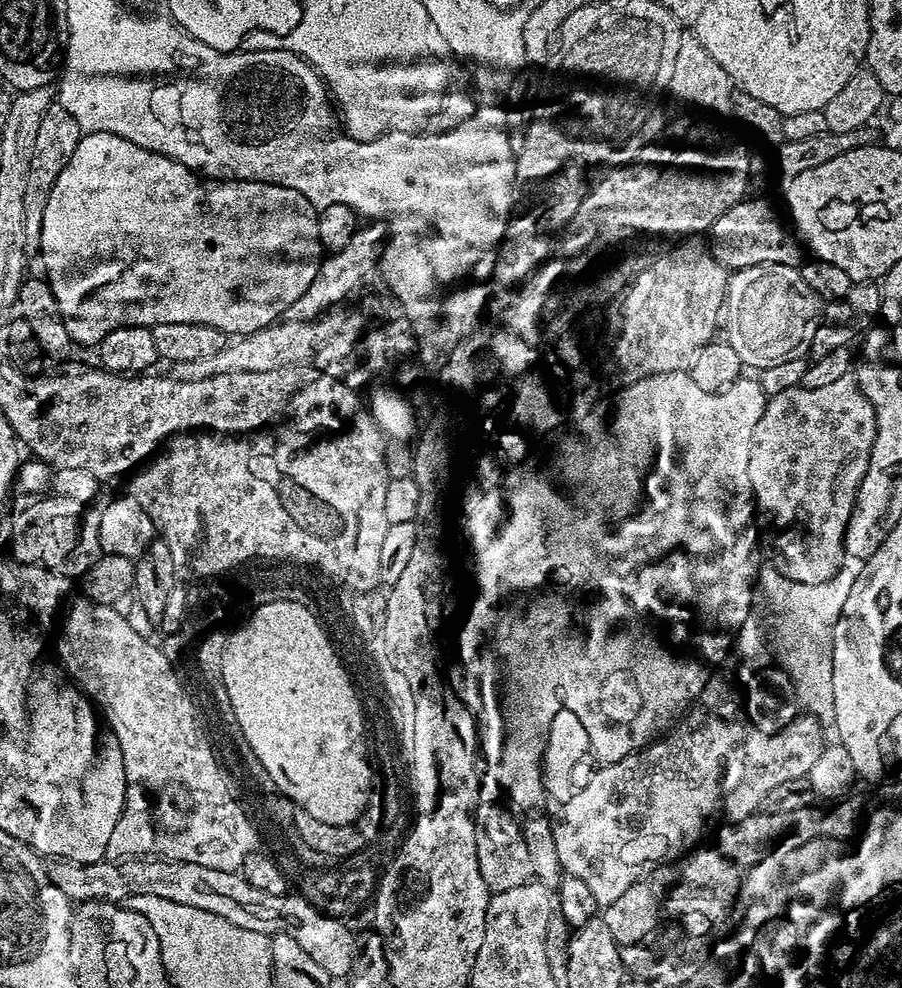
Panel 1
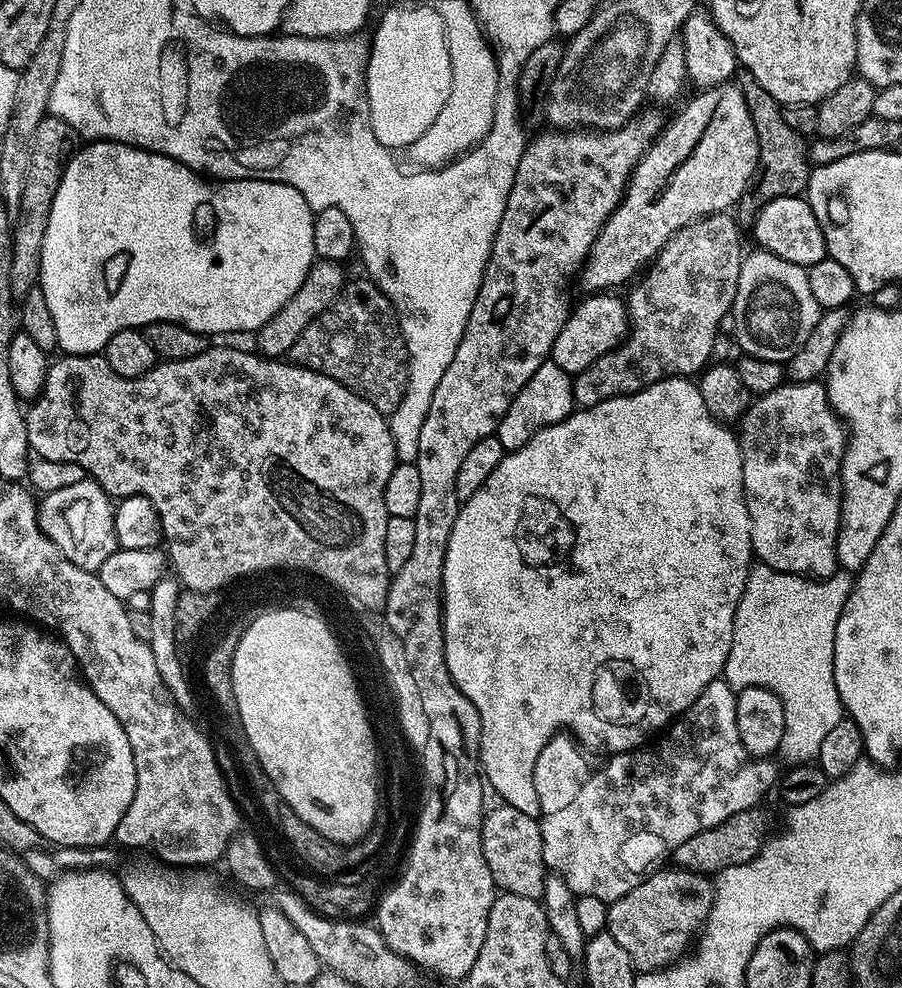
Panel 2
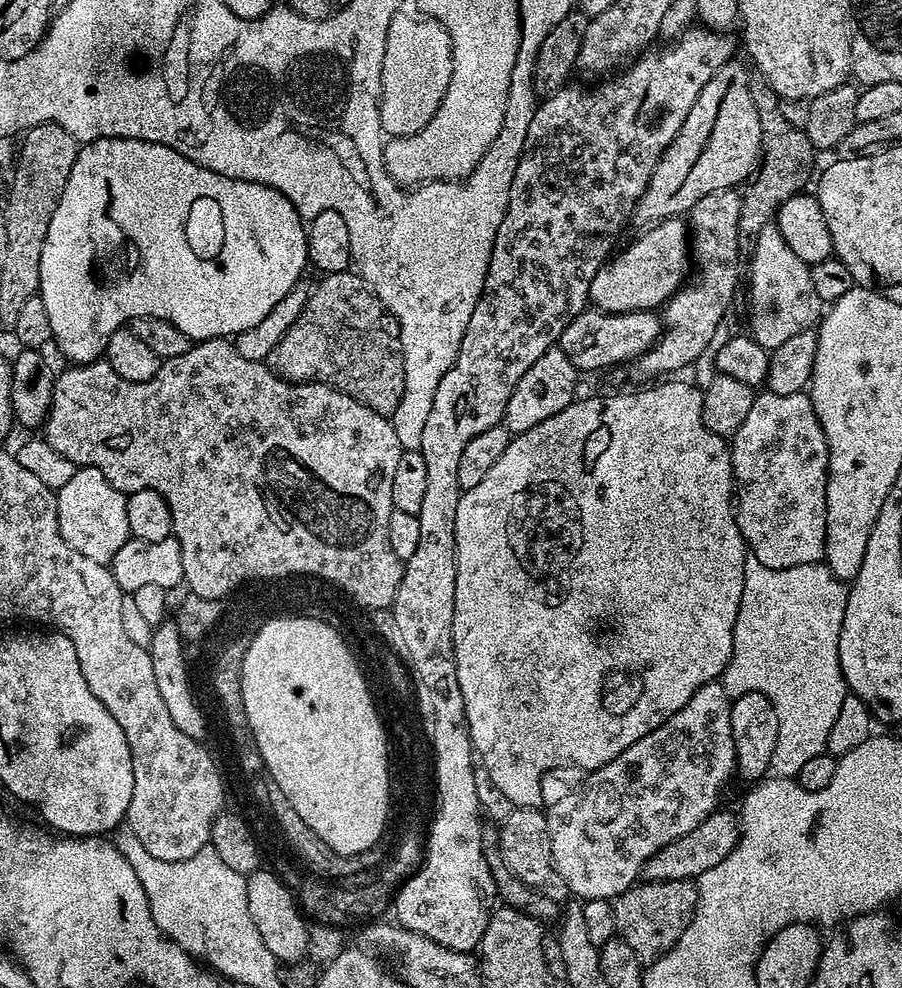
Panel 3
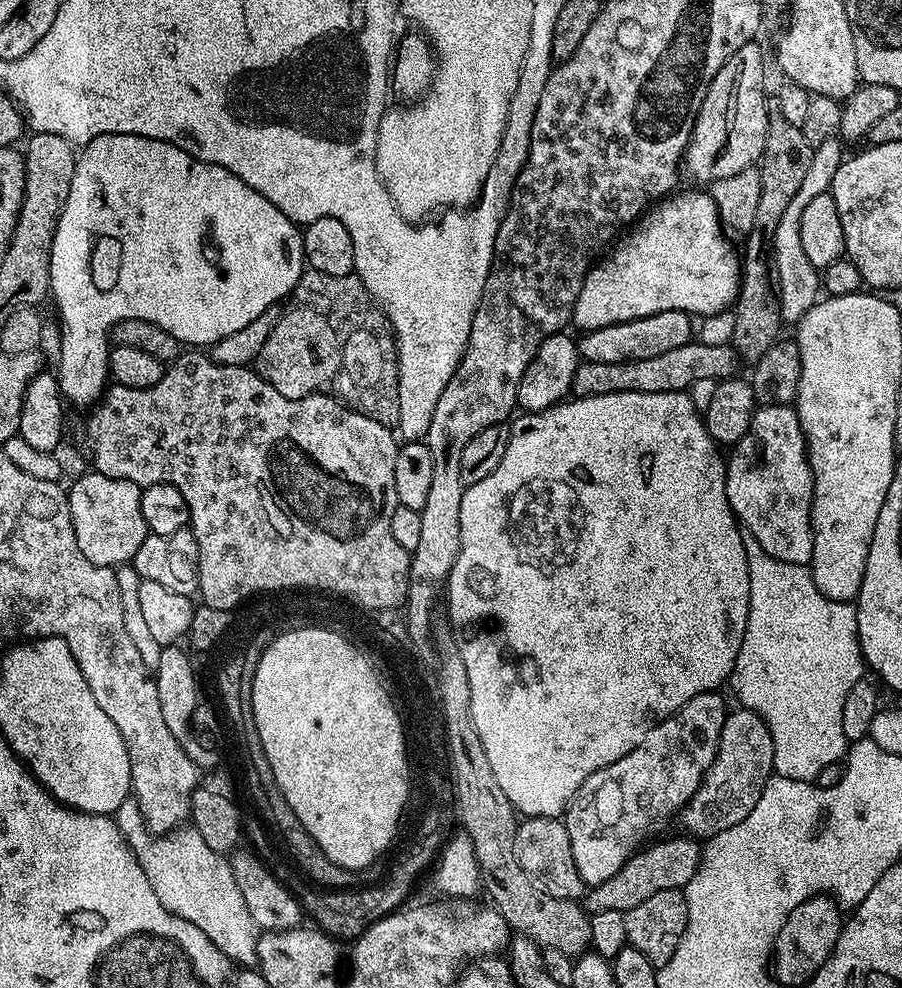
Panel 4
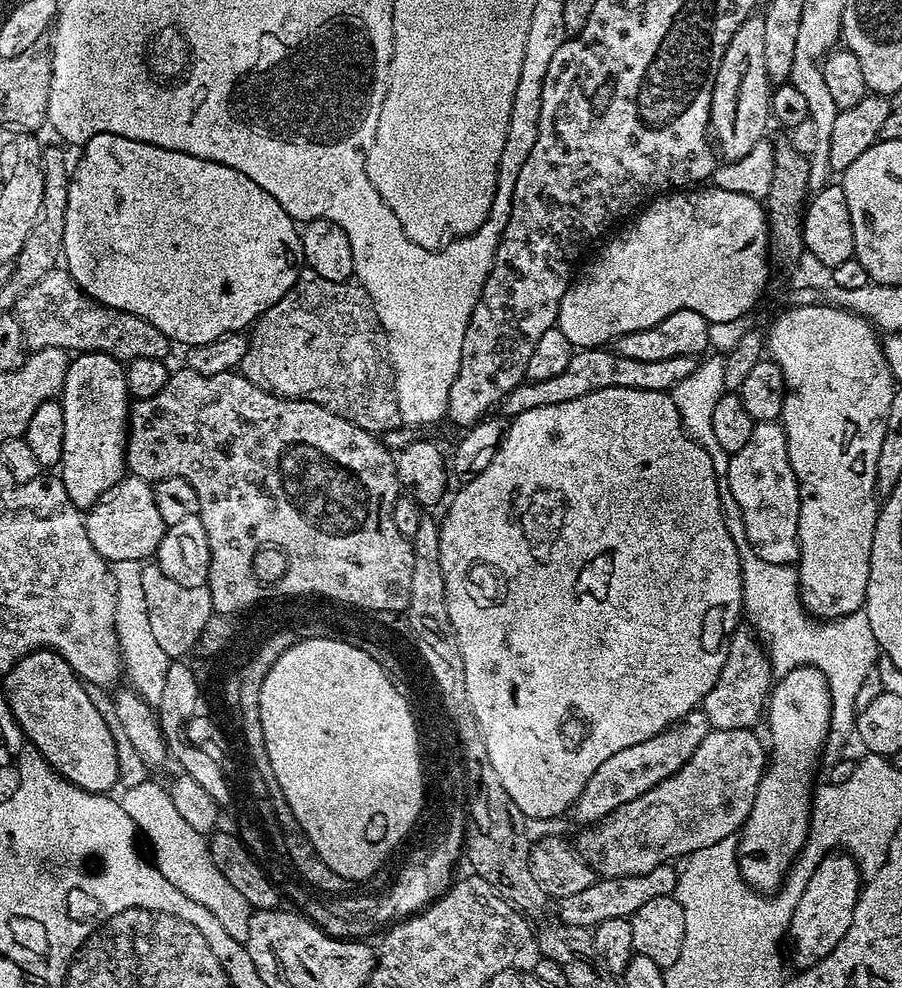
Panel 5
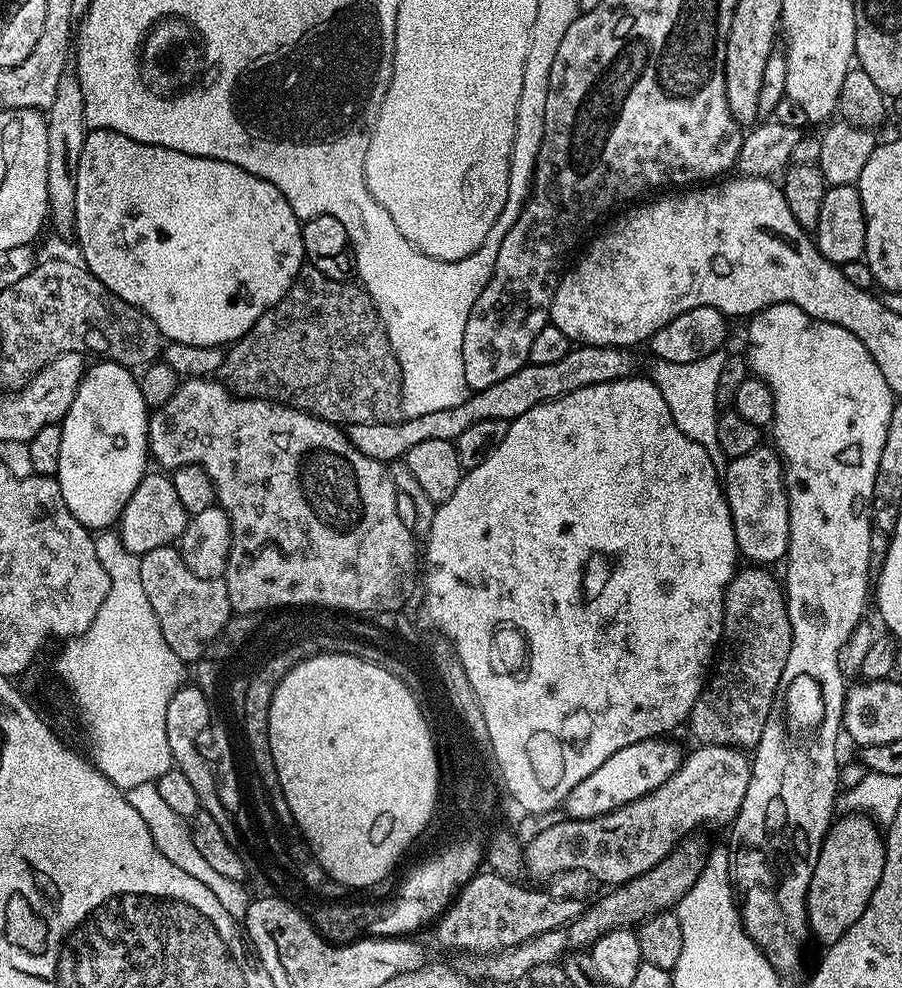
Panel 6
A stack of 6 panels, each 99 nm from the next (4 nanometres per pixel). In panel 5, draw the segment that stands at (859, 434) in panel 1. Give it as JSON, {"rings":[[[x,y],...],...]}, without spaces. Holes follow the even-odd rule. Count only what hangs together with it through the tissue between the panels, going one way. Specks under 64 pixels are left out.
{"rings":[[[756,423],[750,442],[742,450],[731,453],[728,458],[728,483],[730,494],[742,510],[742,522],[746,526],[746,538],[765,562],[795,565],[800,559],[798,542],[798,510],[800,491],[794,470],[790,466],[788,439],[783,423]]]}

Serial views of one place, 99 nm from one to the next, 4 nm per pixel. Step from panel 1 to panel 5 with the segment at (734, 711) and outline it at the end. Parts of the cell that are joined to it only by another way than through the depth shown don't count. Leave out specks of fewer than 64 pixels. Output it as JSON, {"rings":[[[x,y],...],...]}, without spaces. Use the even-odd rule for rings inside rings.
{"rings":[[[697,710],[686,714],[666,730],[654,734],[654,738],[646,738],[646,742],[638,742],[638,746],[626,746],[626,750],[618,750],[614,758],[606,758],[606,762],[602,762],[602,766],[594,770],[590,782],[586,782],[582,794],[576,799],[574,813],[581,820],[581,825],[595,824],[597,820],[602,820],[618,810],[618,806],[646,794],[646,790],[658,786],[658,782],[682,770],[682,766],[690,762],[694,750],[698,750],[702,738],[706,738],[709,730],[706,714]]]}

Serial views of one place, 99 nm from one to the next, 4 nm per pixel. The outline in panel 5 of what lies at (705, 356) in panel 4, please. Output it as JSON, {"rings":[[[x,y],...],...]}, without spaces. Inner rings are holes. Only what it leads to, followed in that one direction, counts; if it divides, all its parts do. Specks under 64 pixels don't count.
{"rings":[[[601,346],[598,348],[581,348],[573,351],[570,362],[562,374],[554,374],[554,378],[545,380],[528,380],[519,384],[506,398],[500,401],[498,408],[505,417],[526,414],[526,410],[534,410],[538,406],[550,406],[558,402],[570,402],[570,398],[582,398],[582,394],[594,394],[594,390],[610,390],[625,388],[626,390],[654,390],[671,393],[682,378],[694,374],[697,357],[679,356],[678,358],[662,358],[658,362],[638,362],[638,358],[622,358],[614,350]]]}

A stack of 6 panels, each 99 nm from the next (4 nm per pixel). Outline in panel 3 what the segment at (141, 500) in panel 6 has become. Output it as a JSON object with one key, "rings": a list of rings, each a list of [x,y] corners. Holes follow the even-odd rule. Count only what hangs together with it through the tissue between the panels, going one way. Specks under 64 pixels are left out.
{"rings":[[[77,467],[74,478],[56,492],[60,536],[78,554],[108,564],[130,538],[128,496],[112,485],[97,468]]]}

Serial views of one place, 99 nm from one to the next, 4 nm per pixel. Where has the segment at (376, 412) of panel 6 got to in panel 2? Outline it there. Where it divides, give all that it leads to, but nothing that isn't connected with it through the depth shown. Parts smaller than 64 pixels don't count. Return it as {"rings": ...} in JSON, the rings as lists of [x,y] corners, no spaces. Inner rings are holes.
{"rings":[[[371,279],[345,283],[340,297],[294,342],[290,353],[295,363],[315,372],[324,372],[342,382],[354,394],[366,398],[385,418],[402,402],[408,385],[408,351],[400,332],[400,318],[392,301]]]}

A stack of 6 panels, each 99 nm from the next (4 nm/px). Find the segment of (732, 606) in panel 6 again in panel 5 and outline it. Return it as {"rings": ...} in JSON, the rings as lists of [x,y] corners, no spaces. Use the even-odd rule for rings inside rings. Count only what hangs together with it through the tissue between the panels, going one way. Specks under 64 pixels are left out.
{"rings":[[[743,630],[733,632],[732,641],[728,643],[726,666],[722,666],[722,674],[718,678],[718,682],[714,682],[710,694],[706,694],[704,699],[702,711],[706,714],[712,728],[718,730],[755,729],[756,723],[759,720],[761,723],[762,717],[765,715],[768,698],[774,687],[772,663],[768,661],[768,654],[764,651],[761,641],[751,631],[748,632],[743,632]]]}

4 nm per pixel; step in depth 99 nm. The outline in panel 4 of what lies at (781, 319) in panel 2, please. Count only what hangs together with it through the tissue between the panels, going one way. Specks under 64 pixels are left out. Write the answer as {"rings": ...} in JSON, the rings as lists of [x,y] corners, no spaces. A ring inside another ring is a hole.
{"rings":[[[832,137],[822,144],[821,147],[813,149],[812,160],[806,175],[798,186],[797,193],[791,198],[786,212],[782,214],[780,222],[775,227],[770,240],[770,258],[772,261],[772,272],[774,275],[774,286],[776,297],[780,304],[780,317],[790,324],[799,323],[806,310],[816,304],[820,296],[820,275],[819,269],[813,266],[803,249],[802,236],[799,233],[802,213],[806,210],[808,203],[818,195],[827,192],[832,187],[834,174],[844,159],[842,153],[843,145],[837,137]]]}

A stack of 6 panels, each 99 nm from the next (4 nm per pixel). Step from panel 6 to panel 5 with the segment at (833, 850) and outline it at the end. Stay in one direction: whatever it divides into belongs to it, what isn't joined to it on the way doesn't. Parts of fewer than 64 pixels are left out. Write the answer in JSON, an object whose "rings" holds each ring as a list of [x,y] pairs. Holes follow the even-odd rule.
{"rings":[[[847,851],[830,852],[818,862],[814,874],[810,874],[810,882],[806,882],[806,890],[802,890],[802,898],[798,898],[794,906],[786,929],[786,940],[789,945],[792,943],[792,960],[797,969],[813,968],[842,942],[846,930],[850,930],[861,887],[860,868]]]}

